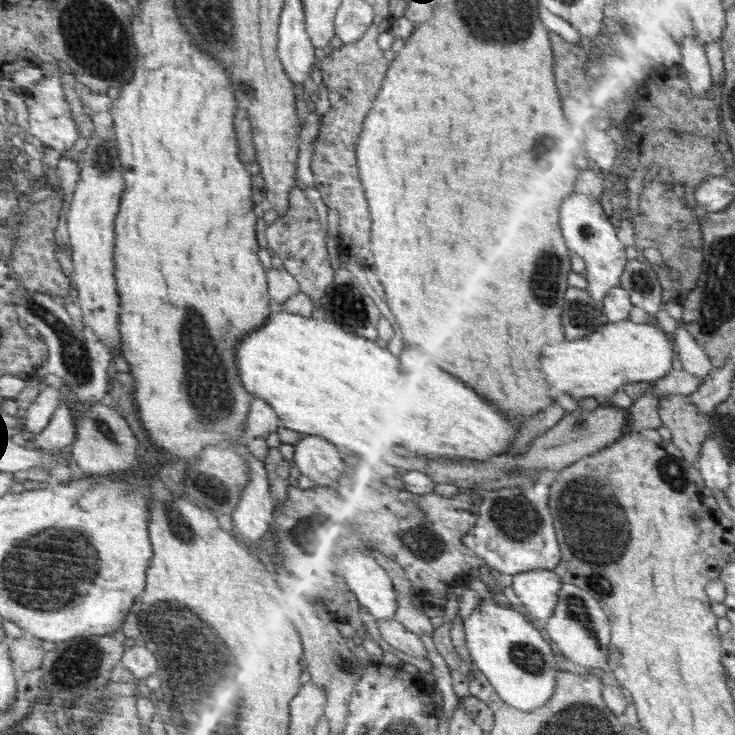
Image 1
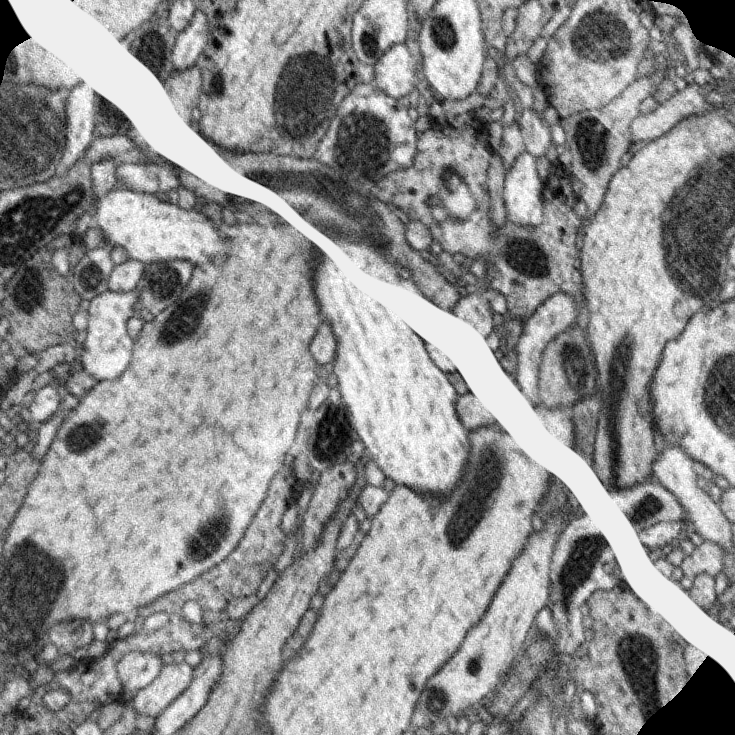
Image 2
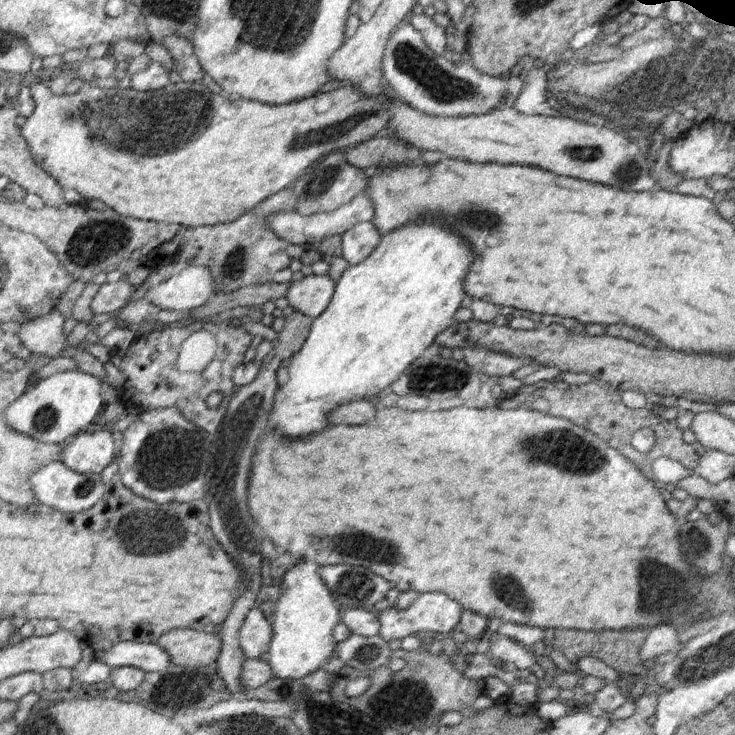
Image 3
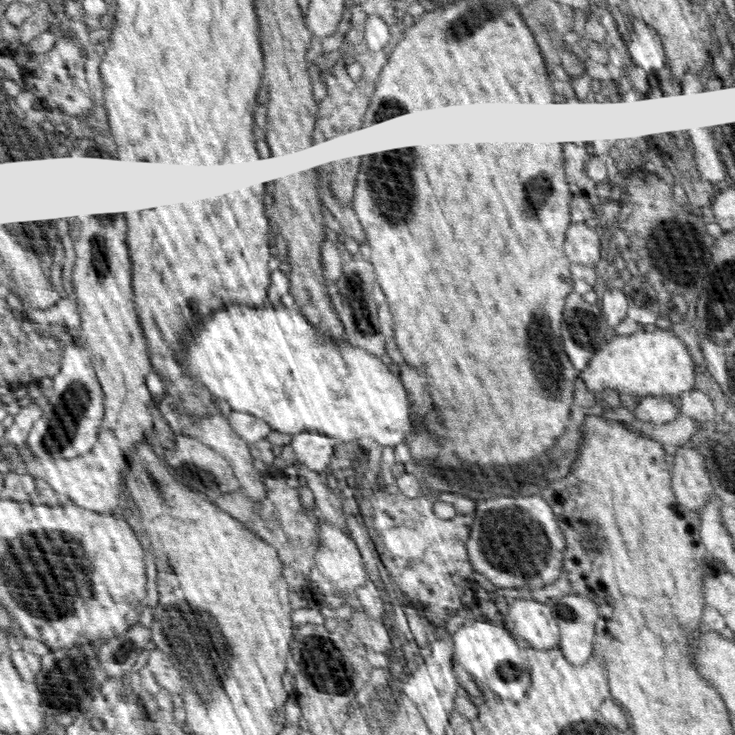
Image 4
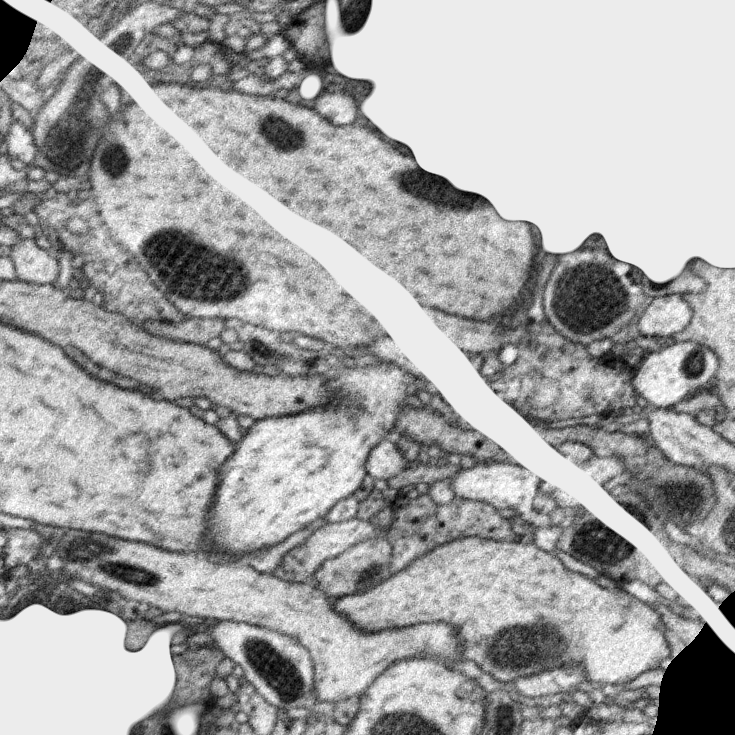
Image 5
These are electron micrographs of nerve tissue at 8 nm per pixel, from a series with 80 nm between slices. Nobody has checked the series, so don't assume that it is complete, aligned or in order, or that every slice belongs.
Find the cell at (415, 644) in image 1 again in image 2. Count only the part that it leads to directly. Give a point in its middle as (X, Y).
(537, 138)

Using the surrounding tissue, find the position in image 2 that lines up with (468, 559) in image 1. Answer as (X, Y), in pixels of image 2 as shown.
(426, 141)

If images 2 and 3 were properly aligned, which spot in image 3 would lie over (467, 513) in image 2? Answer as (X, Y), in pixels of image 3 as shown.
(457, 218)

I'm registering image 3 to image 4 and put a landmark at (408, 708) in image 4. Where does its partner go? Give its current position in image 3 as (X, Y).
(36, 305)

